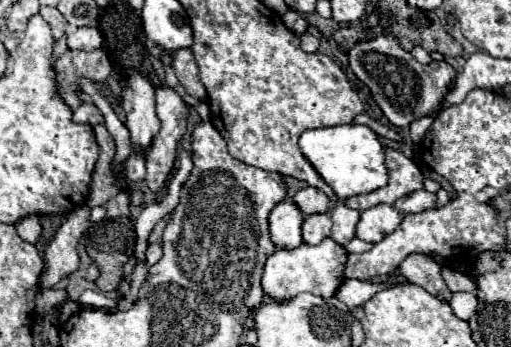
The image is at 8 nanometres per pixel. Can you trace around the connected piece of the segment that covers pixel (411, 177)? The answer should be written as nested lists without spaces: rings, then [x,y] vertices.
[[[386,148],[386,156],[392,156],[392,170],[388,172],[388,184],[384,188],[378,188],[376,192],[348,198],[346,200],[348,208],[362,212],[376,204],[394,204],[398,198],[424,188],[424,176],[410,158],[406,158],[402,152],[394,148]]]

